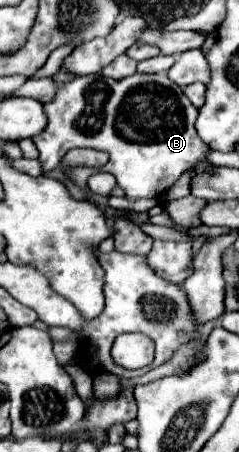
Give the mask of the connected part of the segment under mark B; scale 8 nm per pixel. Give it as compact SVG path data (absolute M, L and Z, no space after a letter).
M165 72L159 74L139 74L113 80L101 74L77 76L71 82L59 84L55 100L43 106L47 116L47 126L43 132L33 136L39 150L39 162L45 172L55 170L65 152L71 148L95 148L109 154L109 162L101 168L117 178L117 184L131 199L153 198L167 191L178 178L192 169L197 162L207 162L209 146L201 142L195 132L197 108L187 100L183 90L167 78Z

